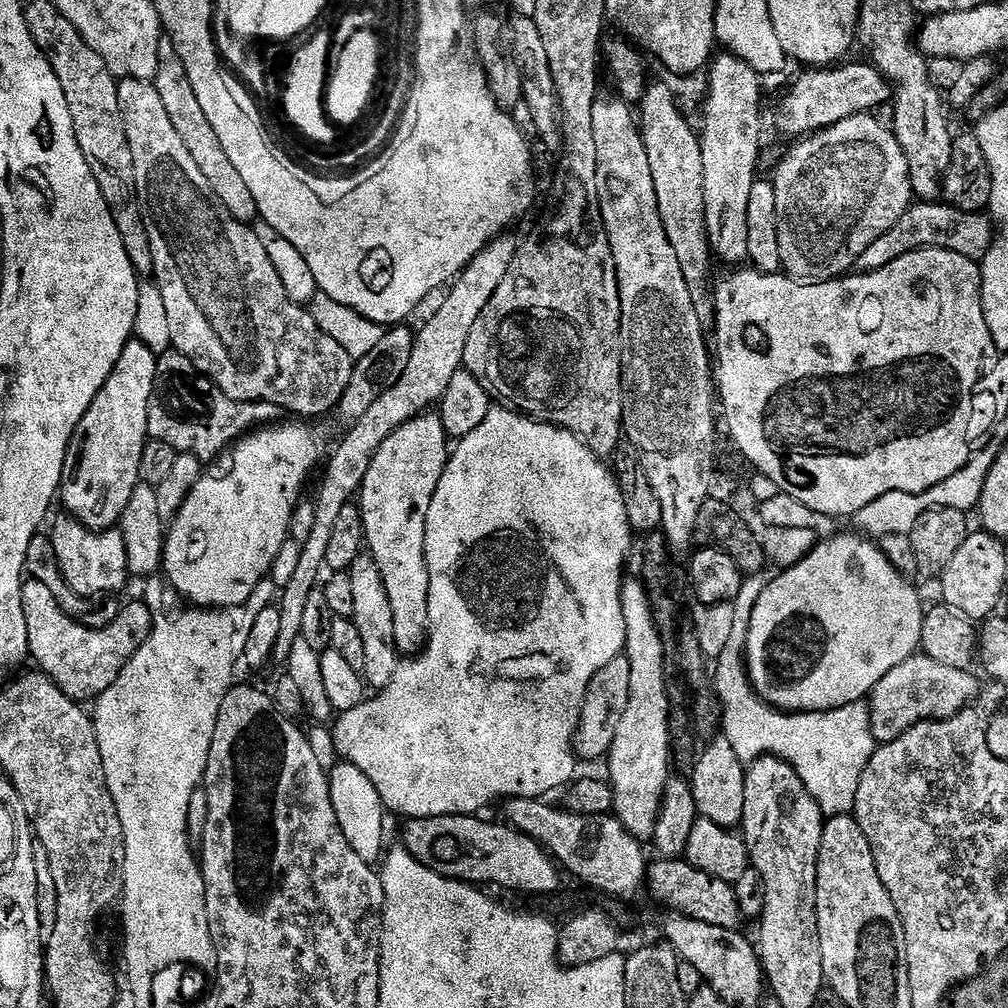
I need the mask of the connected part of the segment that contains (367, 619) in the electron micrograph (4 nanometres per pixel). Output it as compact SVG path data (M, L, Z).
M361 554L348 572L354 586L354 614L351 619L362 633L362 650L366 654L366 666L362 677L369 689L379 690L390 686L402 662L402 654L394 642L394 610L390 610L390 594L386 594L386 582L382 570L370 554Z

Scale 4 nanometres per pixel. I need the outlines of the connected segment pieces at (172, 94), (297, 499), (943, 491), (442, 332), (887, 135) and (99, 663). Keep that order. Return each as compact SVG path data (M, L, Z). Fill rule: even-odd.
M167 36L161 37L159 42L158 70L155 72L153 84L155 89L158 90L158 94L161 95L166 114L169 115L174 130L181 135L186 150L193 155L198 170L205 175L206 182L214 190L220 204L236 220L247 224L253 223L260 214L255 193L249 190L249 186L243 181L230 158L227 157L225 150L222 149L221 143L218 142L218 134L214 133L214 128L210 126L206 114L202 111L202 106L199 105L198 98L195 97L192 79L187 74L184 65L182 65L182 59L178 58L172 40Z
M292 422L296 424L277 423L275 426L264 426L259 430L253 431L251 434L239 439L235 444L231 445L230 451L211 461L207 465L206 471L201 475L200 480L194 486L194 490L190 490L190 494L186 498L186 502L170 521L170 527L166 532L164 541L164 563L162 565L163 575L166 577L171 591L177 597L185 596L189 605L203 608L205 610L219 610L221 608L237 608L242 606L250 598L250 594L254 594L254 590L260 584L265 583L269 579L275 559L278 558L279 551L282 550L284 543L290 539L290 522L292 515L296 513L297 504L301 503L304 492L304 483L308 480L308 475L321 467L322 461L325 459L326 453L329 451L328 436L320 428L315 428L315 423L308 422Z
M999 443L986 446L986 450L980 452L980 455L976 456L968 468L958 470L958 474L950 474L950 478L946 478L946 482L938 482L938 486L934 486L922 494L891 492L882 494L882 498L874 498L874 502L870 502L870 506L862 506L862 510L856 513L854 523L861 528L857 529L868 538L881 538L888 534L909 535L914 530L914 522L918 522L918 518L922 518L922 514L931 508L949 508L971 513L980 504L983 484L999 453Z
M497 238L483 248L472 261L460 272L447 289L448 297L440 304L440 309L425 322L416 332L414 354L410 354L410 363L402 378L358 418L356 424L347 429L348 433L340 440L340 445L331 449L327 457L320 493L314 497L314 527L309 541L301 545L301 558L297 569L288 584L282 588L278 607L282 618L282 634L278 634L278 642L272 651L272 660L286 664L291 656L294 642L300 638L303 615L306 612L307 599L317 589L321 581L321 572L325 569L325 558L329 541L336 521L343 508L351 503L360 491L360 486L370 470L370 462L374 462L374 454L378 454L378 446L394 434L406 422L415 416L427 413L431 406L439 405L442 394L446 394L446 386L450 386L450 378L462 371L466 342L470 338L470 330L474 330L474 322L486 310L490 298L494 298L494 290L502 286L502 278L510 270L510 262L516 256L517 245L503 244Z
M862 112L857 116L846 118L836 125L829 128L823 128L814 132L807 138L801 139L797 148L792 148L784 156L784 161L776 168L774 183L776 185L776 217L778 218L778 260L784 263L783 271L789 277L795 278L800 282L819 282L822 280L835 280L845 274L851 273L855 269L858 258L862 258L862 253L894 226L898 218L908 208L912 207L914 197L912 187L910 186L910 174L906 166L906 154L902 154L902 146L898 146L898 138L895 132L887 123L884 124L878 118L879 115Z
M31 578L25 579L22 586L22 614L26 614L28 650L31 659L36 659L35 667L77 702L95 701L96 697L110 690L110 686L118 682L118 674L122 674L126 662L138 654L152 632L152 612L147 603L125 603L110 626L94 630L74 622L74 618L66 615L62 606L54 602L50 589Z

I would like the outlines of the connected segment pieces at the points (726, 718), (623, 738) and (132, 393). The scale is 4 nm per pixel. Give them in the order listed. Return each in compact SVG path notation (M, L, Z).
M735 603L697 607L694 625L705 658L720 656L710 684L718 701L723 736L746 766L764 756L785 760L802 778L825 817L849 815L858 794L858 782L862 782L862 774L878 747L872 733L869 705L861 702L831 708L829 712L785 712L765 704L748 681L744 658L748 637L746 616L743 611L736 612L736 607Z
M625 579L620 586L620 601L622 616L626 618L626 642L623 655L630 662L630 698L626 702L626 714L622 714L622 722L618 722L618 730L614 732L614 746L606 757L608 764L607 779L612 786L614 802L612 807L616 819L626 826L626 830L637 840L648 842L653 839L655 826L659 820L659 812L664 798L664 788L670 777L670 750L668 706L668 668L664 665L664 640L661 628L652 617L652 604L648 601L648 591L644 589L639 579Z
M129 340L68 444L58 500L64 503L63 511L67 515L95 532L119 525L130 494L141 483L139 467L142 450L150 439L148 403L152 401L157 359L157 353L151 352L141 340Z

